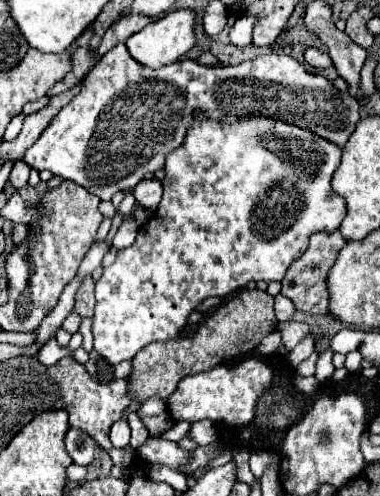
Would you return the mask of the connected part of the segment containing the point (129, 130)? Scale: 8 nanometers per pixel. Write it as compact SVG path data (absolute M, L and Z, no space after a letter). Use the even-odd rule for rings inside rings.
M116 44L108 54L104 54L98 64L84 78L82 90L72 98L68 106L64 106L50 126L40 134L36 144L26 150L24 162L36 170L48 170L54 176L64 180L72 180L78 186L84 186L100 200L110 200L116 192L134 188L144 176L154 174L164 166L164 158L176 146L184 142L186 128L190 126L192 112L202 108L208 118L218 122L234 122L246 114L260 114L280 118L288 124L296 124L300 128L318 134L324 140L334 142L336 146L344 146L352 136L356 124L362 118L360 104L348 92L338 92L330 80L320 74L310 74L296 58L286 54L266 54L254 60L242 62L238 66L216 66L208 68L194 60L174 62L170 66L152 70L138 64L126 50L124 44Z

